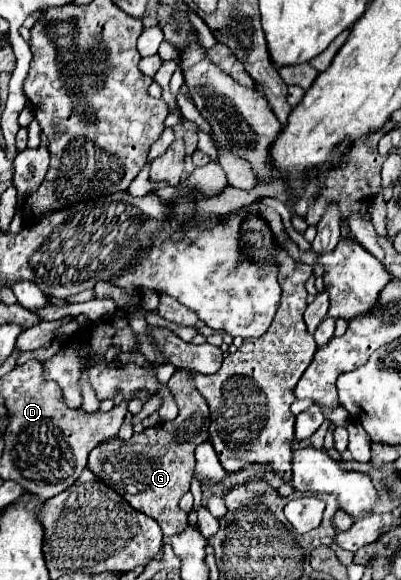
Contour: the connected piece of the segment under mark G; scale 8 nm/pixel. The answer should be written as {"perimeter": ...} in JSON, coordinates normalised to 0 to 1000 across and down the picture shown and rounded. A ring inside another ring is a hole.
{"perimeter":[[[439,636],[419,657],[419,671],[429,674],[449,716],[434,726],[399,729],[384,740],[354,743],[324,764],[299,757],[279,757],[269,764],[244,767],[229,774],[219,788],[219,809],[249,822],[269,840],[299,850],[339,881],[379,891],[409,916],[409,926],[444,922],[469,905],[469,884],[444,874],[444,864],[459,850],[474,847],[479,829],[479,805],[484,805],[484,774],[519,760],[519,733],[524,733],[524,709],[514,688],[484,667],[484,653],[474,650],[469,636]]]}

